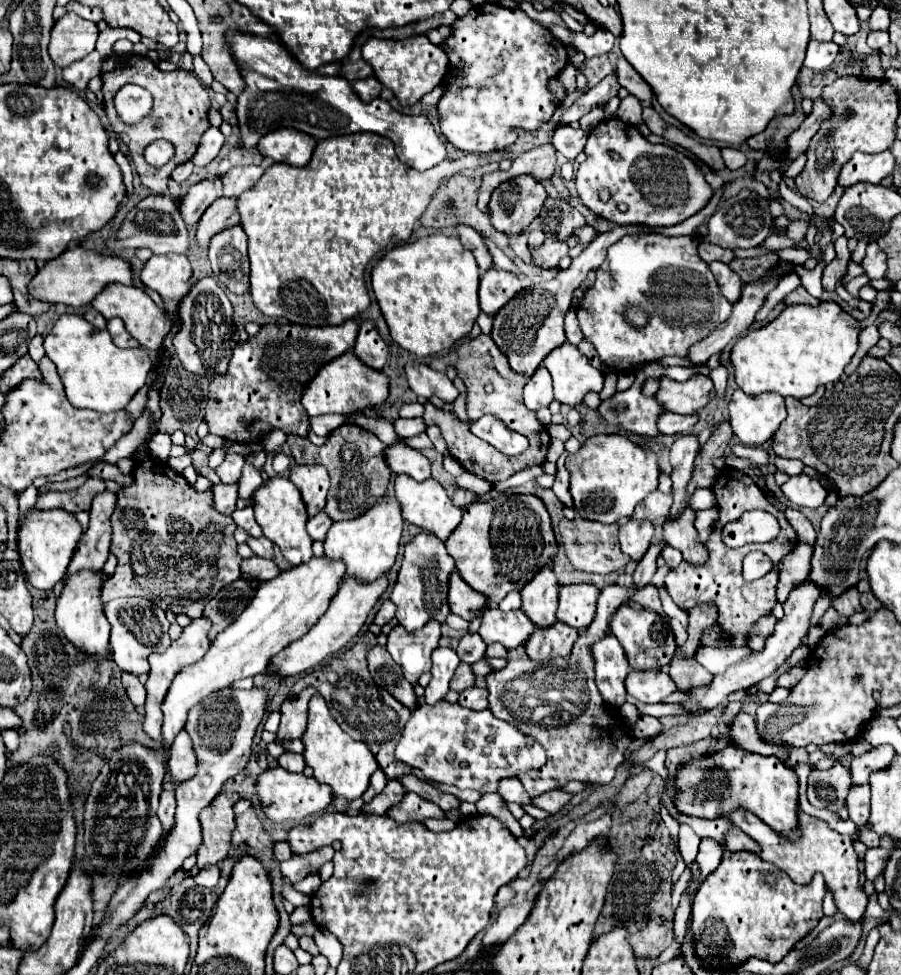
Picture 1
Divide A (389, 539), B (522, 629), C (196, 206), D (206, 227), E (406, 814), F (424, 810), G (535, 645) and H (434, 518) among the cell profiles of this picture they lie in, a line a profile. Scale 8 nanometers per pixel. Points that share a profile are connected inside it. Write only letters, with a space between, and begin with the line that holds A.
A
B
C
D
E F
G
H

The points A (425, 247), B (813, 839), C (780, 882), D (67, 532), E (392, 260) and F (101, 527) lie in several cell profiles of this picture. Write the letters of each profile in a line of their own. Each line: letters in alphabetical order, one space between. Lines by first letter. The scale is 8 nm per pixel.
A E
B
C
D
F

